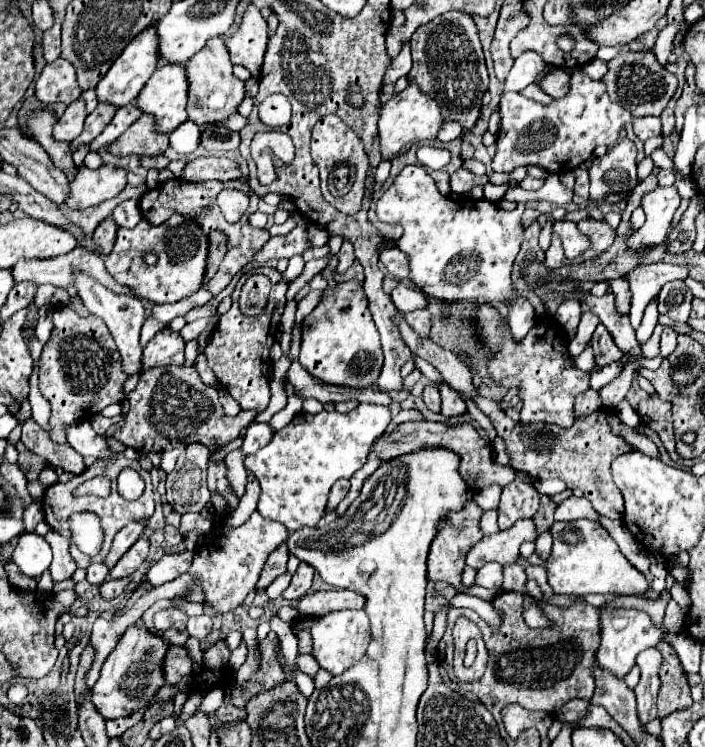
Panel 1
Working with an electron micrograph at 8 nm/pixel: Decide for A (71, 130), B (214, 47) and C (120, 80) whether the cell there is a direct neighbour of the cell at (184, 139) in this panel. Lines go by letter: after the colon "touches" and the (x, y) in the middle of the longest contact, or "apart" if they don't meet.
A: apart
B: touches (194, 122)
C: apart

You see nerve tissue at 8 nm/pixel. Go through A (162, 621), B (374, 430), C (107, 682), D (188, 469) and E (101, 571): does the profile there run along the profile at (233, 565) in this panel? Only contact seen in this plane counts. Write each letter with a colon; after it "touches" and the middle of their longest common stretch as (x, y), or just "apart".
A: touches (153, 604)
B: touches (273, 520)
C: touches (113, 648)
D: touches (206, 480)
E: apart

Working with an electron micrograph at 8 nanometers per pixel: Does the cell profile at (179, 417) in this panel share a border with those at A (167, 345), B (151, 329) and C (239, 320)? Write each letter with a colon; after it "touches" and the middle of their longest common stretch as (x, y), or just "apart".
A: touches (163, 365)
B: apart
C: touches (251, 410)

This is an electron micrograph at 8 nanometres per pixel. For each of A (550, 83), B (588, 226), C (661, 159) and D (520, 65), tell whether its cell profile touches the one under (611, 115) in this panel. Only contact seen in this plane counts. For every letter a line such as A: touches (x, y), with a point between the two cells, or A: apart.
A: touches (566, 90)
B: apart
C: apart
D: touches (511, 91)

